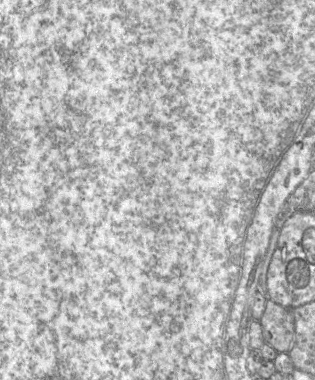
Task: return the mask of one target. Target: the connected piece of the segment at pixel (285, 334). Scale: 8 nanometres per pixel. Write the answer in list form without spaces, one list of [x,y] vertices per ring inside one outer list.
[[[268,298],[259,322],[265,343],[272,346],[277,353],[288,353],[295,338],[292,310]]]

